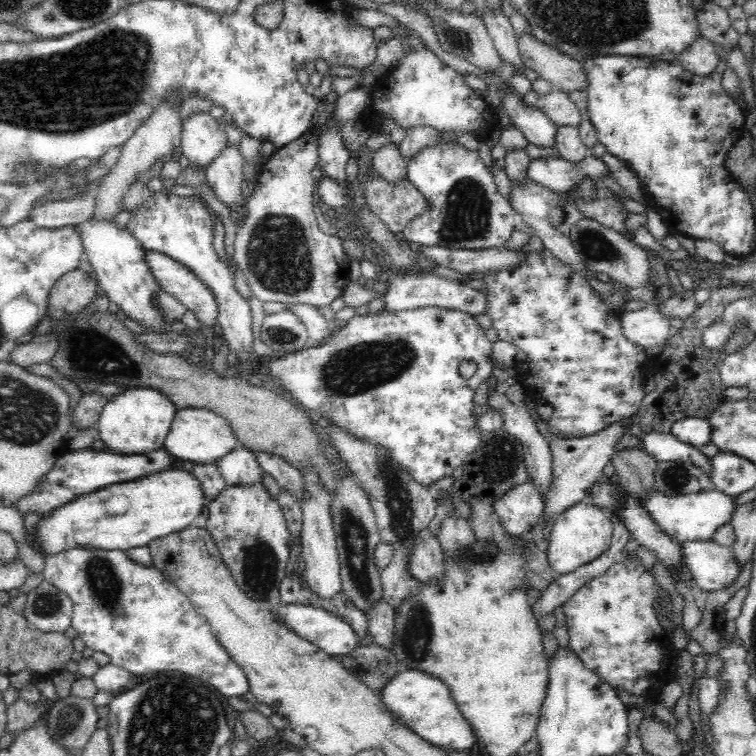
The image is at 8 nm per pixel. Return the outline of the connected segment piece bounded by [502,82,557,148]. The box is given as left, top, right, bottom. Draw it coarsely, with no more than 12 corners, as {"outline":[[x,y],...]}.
{"outline":[[509,85],[502,106],[510,125],[538,148],[554,148],[557,126]]}

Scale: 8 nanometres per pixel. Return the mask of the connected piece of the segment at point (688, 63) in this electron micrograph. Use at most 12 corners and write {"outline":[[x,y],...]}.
{"outline":[[700,36],[678,62],[708,76],[721,59],[714,43]]}

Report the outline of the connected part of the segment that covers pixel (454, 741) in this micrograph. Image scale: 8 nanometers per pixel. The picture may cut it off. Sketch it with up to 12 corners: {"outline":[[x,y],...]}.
{"outline":[[404,668],[380,698],[432,744],[472,751],[477,735],[437,677]]}

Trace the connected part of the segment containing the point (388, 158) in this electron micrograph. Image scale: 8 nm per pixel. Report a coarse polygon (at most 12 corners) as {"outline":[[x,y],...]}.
{"outline":[[391,143],[373,154],[374,171],[390,185],[407,176],[407,161]]}

